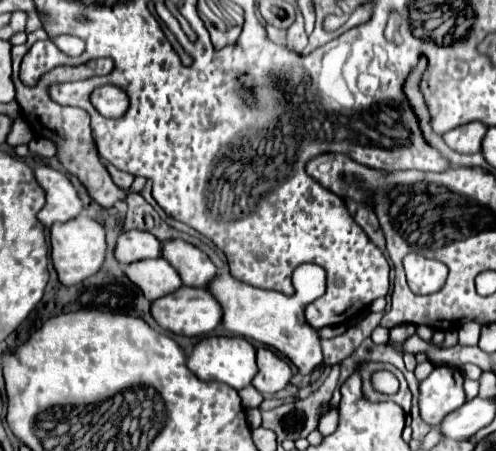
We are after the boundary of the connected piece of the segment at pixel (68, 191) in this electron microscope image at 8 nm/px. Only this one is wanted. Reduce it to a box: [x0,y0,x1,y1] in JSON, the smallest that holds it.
[34,166,82,228]

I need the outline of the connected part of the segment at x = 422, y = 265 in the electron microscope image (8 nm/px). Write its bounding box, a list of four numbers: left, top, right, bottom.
[404,254,446,294]

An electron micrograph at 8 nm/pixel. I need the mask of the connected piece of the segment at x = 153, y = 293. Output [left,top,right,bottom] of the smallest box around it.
[124,258,182,302]

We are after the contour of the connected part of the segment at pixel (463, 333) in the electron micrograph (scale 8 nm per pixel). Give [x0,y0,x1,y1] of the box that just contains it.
[458,322,480,345]

